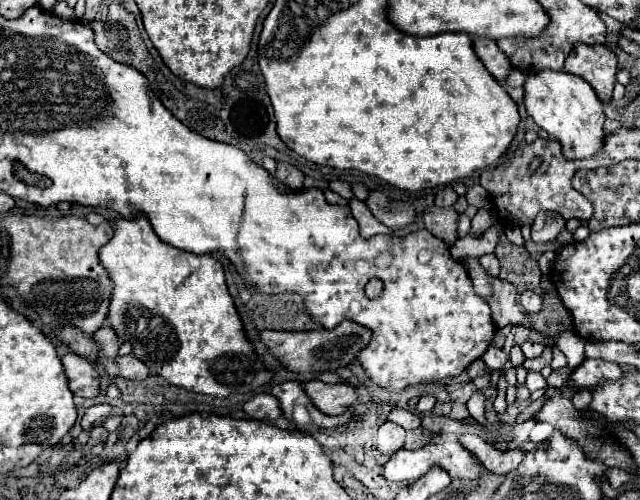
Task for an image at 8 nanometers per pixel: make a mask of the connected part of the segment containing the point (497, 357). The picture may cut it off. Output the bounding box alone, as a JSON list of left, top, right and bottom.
[482,347,506,369]

